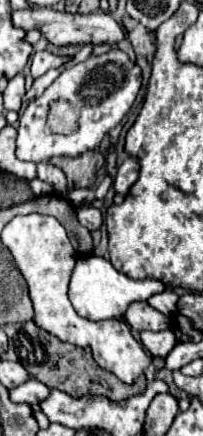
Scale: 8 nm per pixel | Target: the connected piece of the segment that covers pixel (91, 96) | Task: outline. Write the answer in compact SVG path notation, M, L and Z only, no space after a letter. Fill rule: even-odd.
M110 49L100 57L88 57L84 63L78 63L66 69L40 97L28 103L28 107L20 115L18 139L16 139L16 155L24 161L48 161L56 155L78 157L90 149L96 149L104 135L116 127L124 115L130 111L138 91L140 91L140 67L128 59L128 55L120 49ZM54 101L70 101L80 111L80 129L70 135L58 135L48 131L48 113Z

